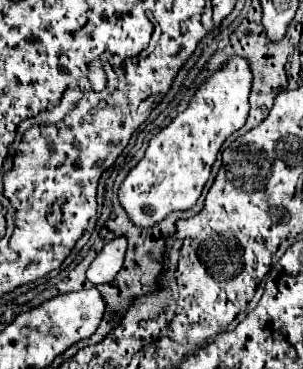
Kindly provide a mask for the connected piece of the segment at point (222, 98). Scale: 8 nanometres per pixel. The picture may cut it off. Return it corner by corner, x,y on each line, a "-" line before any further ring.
230,56
198,86
188,108
150,140
144,158
128,172
118,190
118,202
134,226
150,228
172,212
190,210
196,204
224,140
246,122
250,88
252,72
248,58

